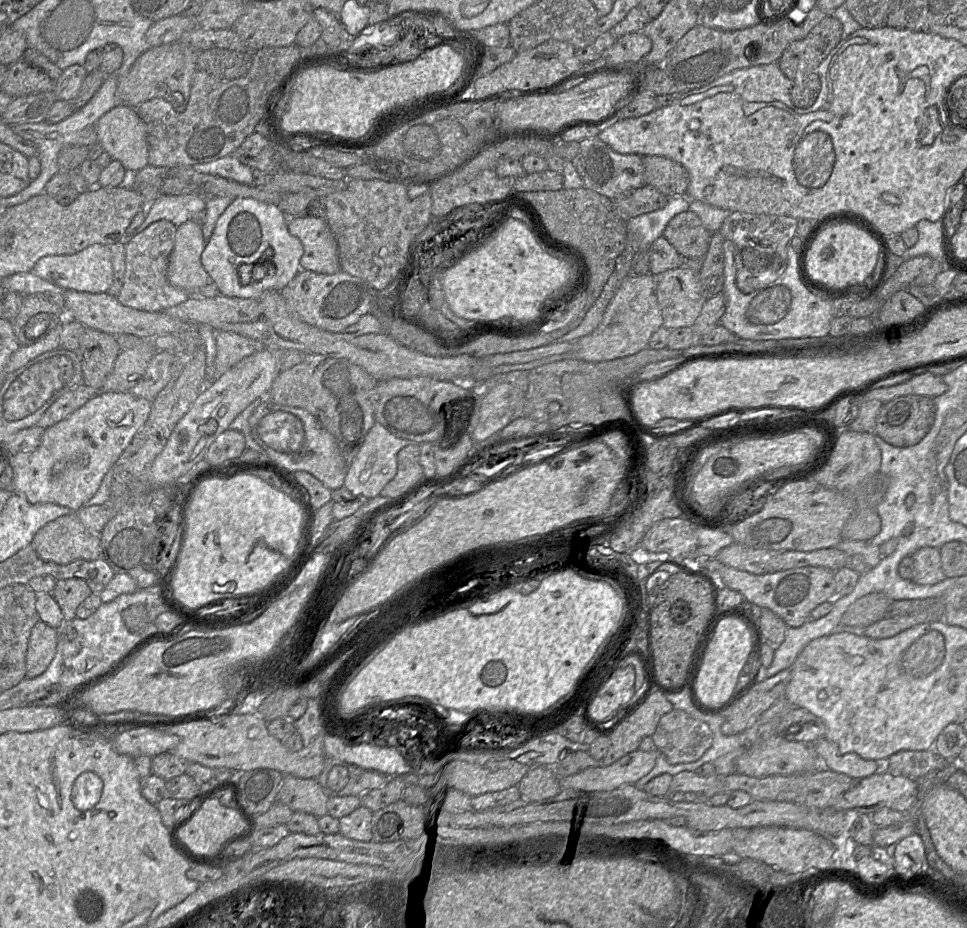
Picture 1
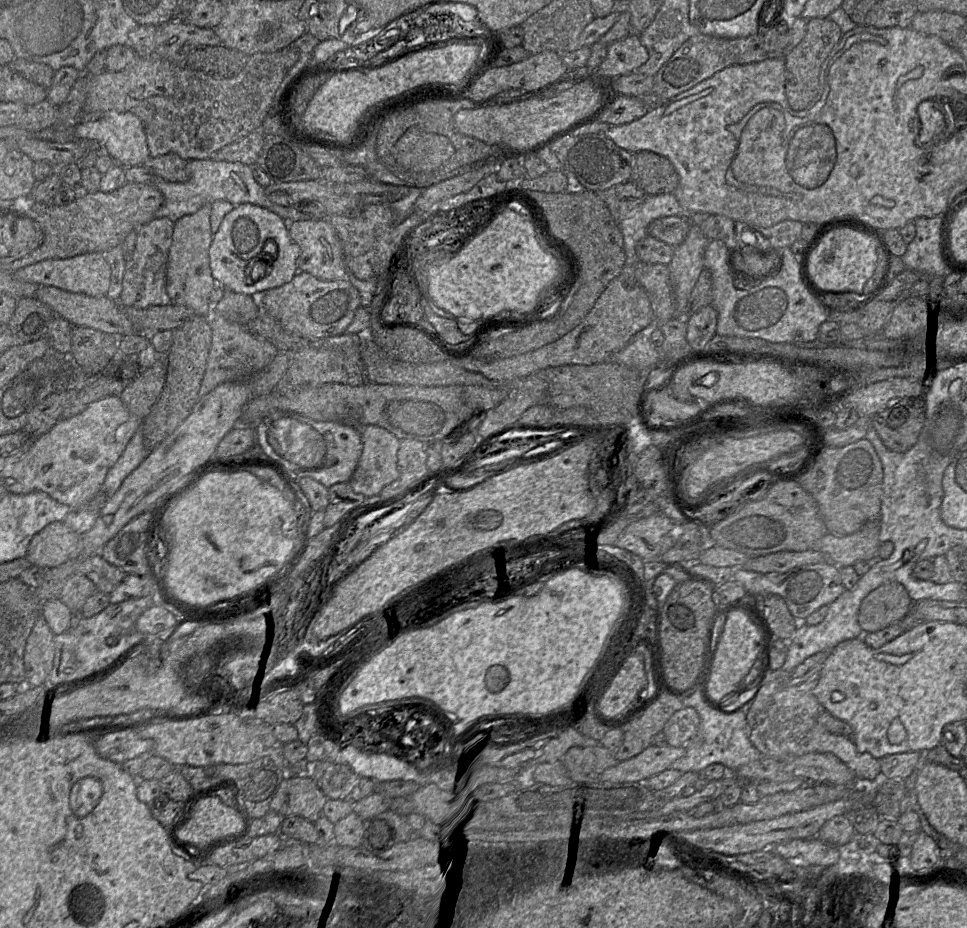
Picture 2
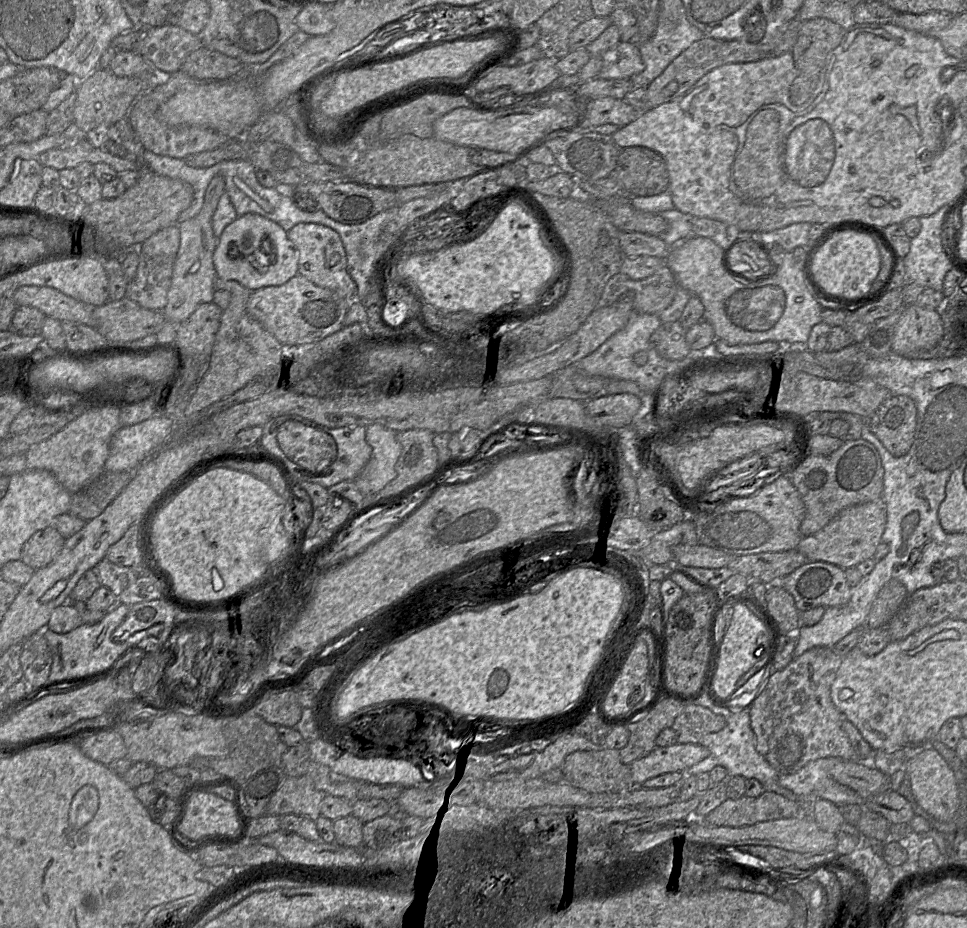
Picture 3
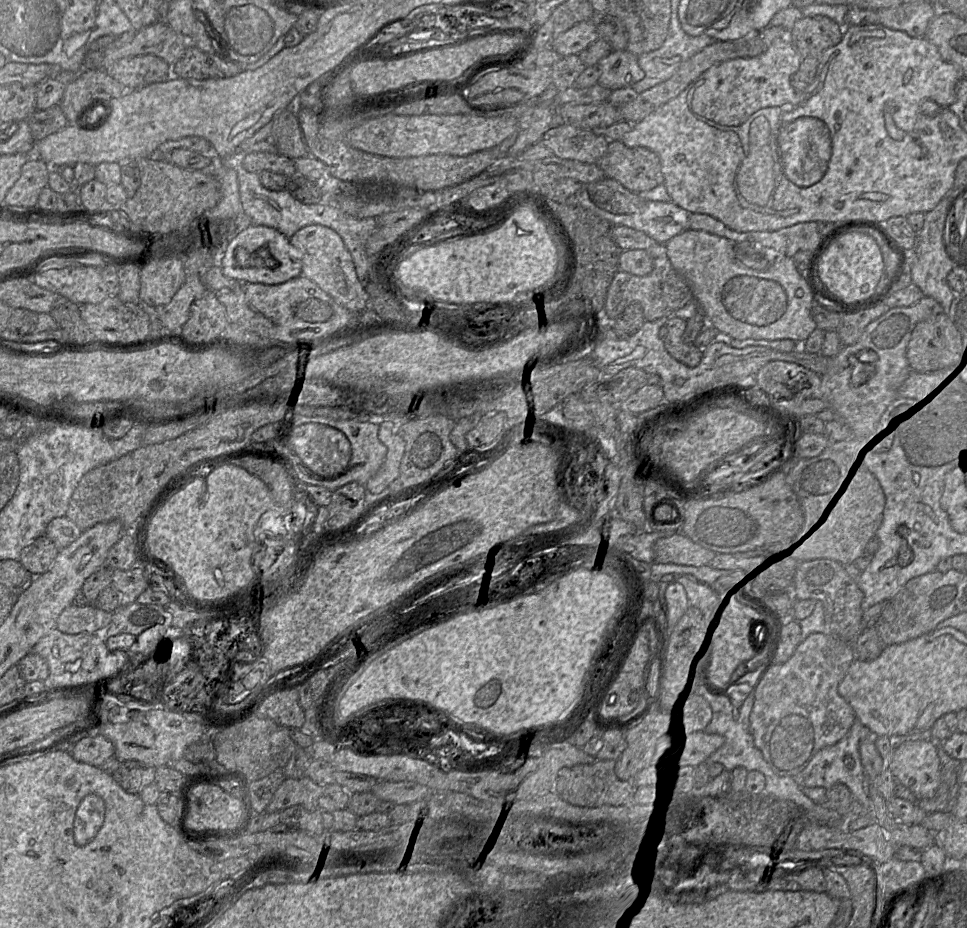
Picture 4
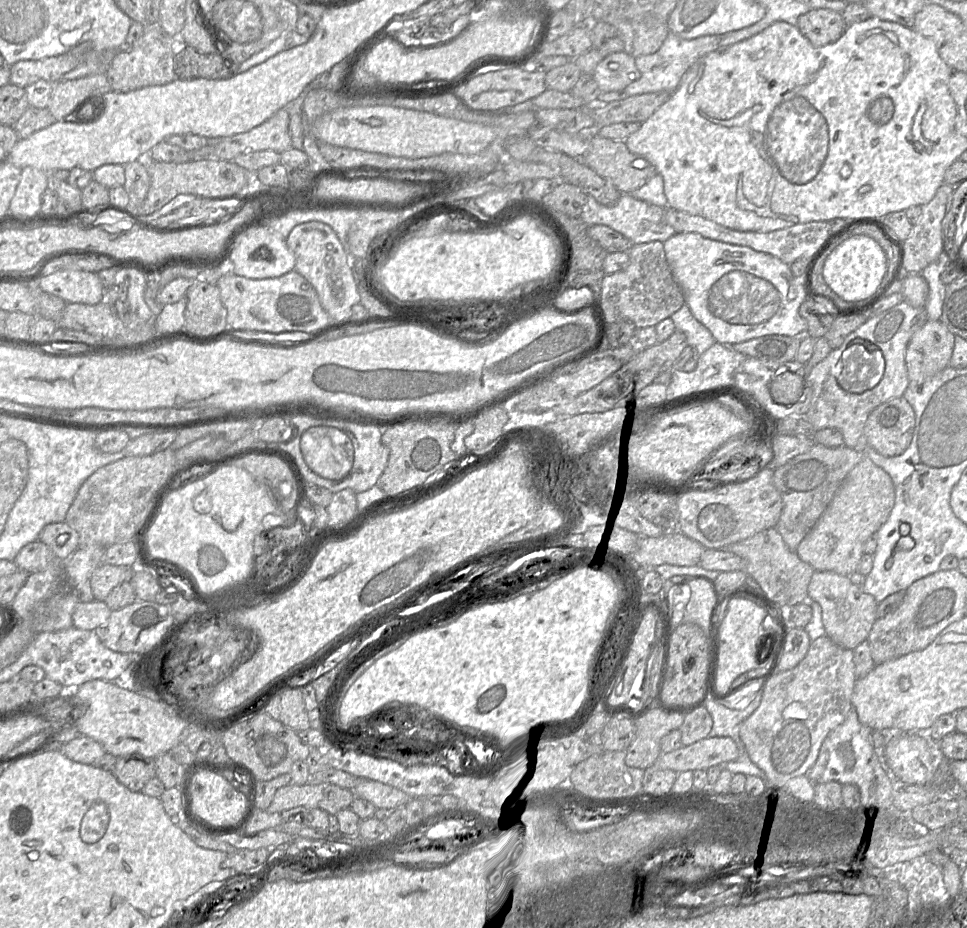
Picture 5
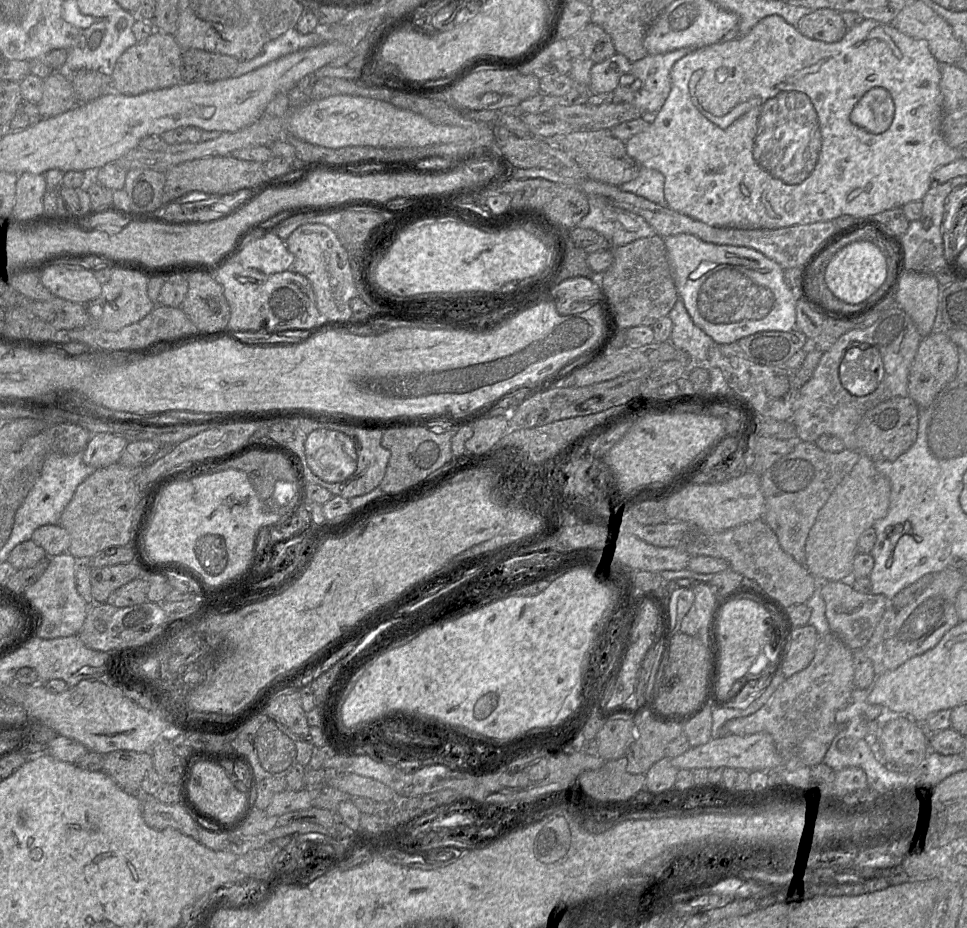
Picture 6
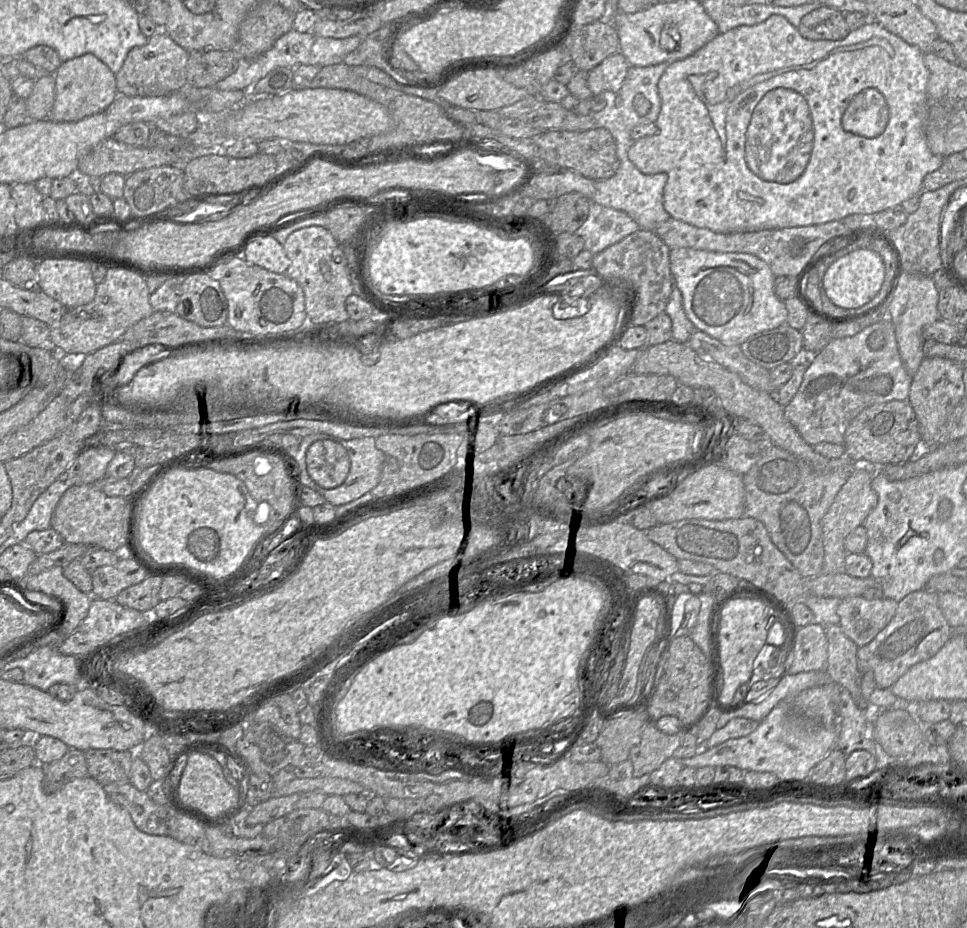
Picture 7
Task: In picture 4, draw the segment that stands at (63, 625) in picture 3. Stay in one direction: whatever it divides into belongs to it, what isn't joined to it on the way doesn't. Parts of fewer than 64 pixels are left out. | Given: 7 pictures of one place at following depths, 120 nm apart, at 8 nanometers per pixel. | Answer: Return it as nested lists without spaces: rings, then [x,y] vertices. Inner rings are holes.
[[[93,604],[79,607],[70,605],[58,617],[56,628],[64,634],[103,633],[112,621],[113,612],[106,612]]]

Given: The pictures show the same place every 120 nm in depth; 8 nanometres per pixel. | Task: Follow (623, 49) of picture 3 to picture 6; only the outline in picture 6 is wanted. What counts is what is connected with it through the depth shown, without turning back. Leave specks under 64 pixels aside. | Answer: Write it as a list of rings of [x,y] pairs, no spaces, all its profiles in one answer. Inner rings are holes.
[[[620,53],[594,63],[590,71],[591,94],[613,92],[619,85],[620,77],[628,75],[631,69],[632,62]]]

